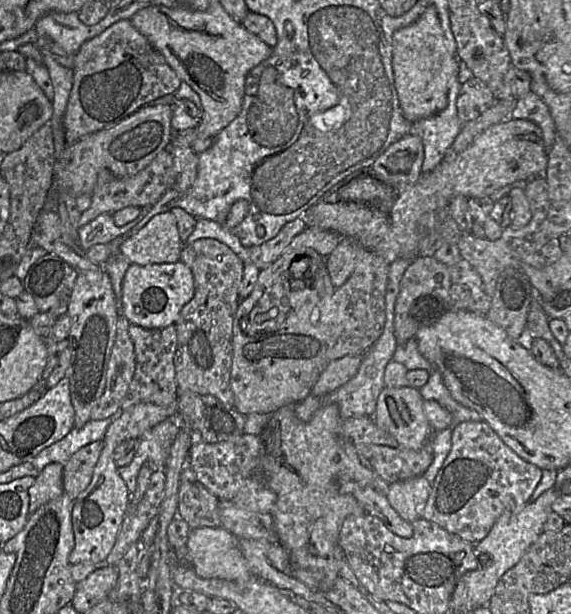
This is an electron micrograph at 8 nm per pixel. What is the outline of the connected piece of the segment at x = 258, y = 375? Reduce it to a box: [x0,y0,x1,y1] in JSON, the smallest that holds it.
[231,227,389,416]

